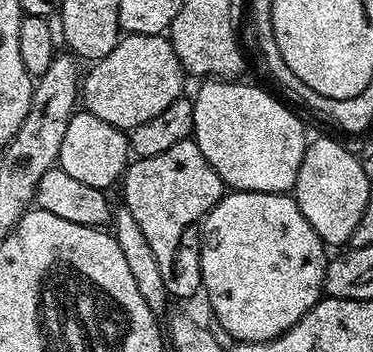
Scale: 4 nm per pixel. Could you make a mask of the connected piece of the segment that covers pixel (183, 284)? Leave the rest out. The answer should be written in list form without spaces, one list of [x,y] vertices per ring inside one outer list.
[[[193,140],[173,144],[161,156],[135,158],[128,165],[122,179],[122,203],[133,219],[141,226],[149,247],[153,248],[157,269],[161,272],[164,287],[172,299],[191,298],[203,288],[200,239],[187,238],[191,225],[202,223],[208,212],[223,199],[225,187],[221,176],[201,156],[201,148]]]

